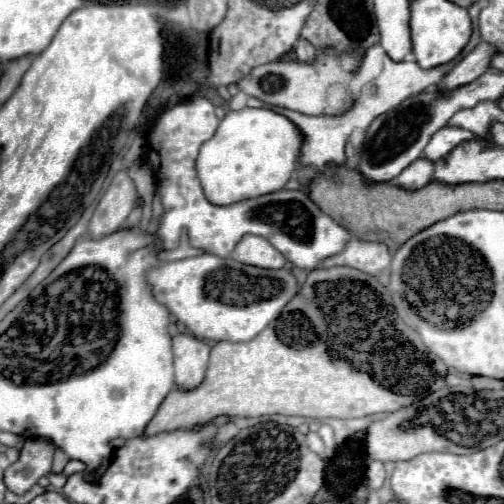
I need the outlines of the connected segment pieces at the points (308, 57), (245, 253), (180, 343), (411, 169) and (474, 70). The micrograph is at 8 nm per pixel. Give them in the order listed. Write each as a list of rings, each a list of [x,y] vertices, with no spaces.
[[[299,39],[295,43],[295,55],[299,61],[313,61],[315,59],[315,47],[307,39]]]
[[[245,235],[233,249],[231,257],[239,263],[263,269],[281,269],[285,265],[285,257],[267,239],[257,235]]]
[[[181,333],[173,337],[175,385],[179,389],[193,389],[203,381],[209,361],[209,351],[211,351],[209,343],[193,335]]]
[[[421,157],[421,159],[413,161],[407,169],[403,169],[403,173],[393,179],[393,183],[399,187],[405,187],[405,189],[421,189],[431,181],[433,167],[435,167],[435,163],[431,159]]]
[[[479,43],[469,55],[465,55],[457,65],[455,69],[443,79],[443,83],[439,85],[441,91],[447,91],[447,89],[455,89],[455,87],[461,87],[461,85],[467,85],[471,81],[475,81],[477,77],[481,77],[489,65],[491,65],[491,59],[493,55],[497,55],[497,47],[493,47],[493,43]]]

